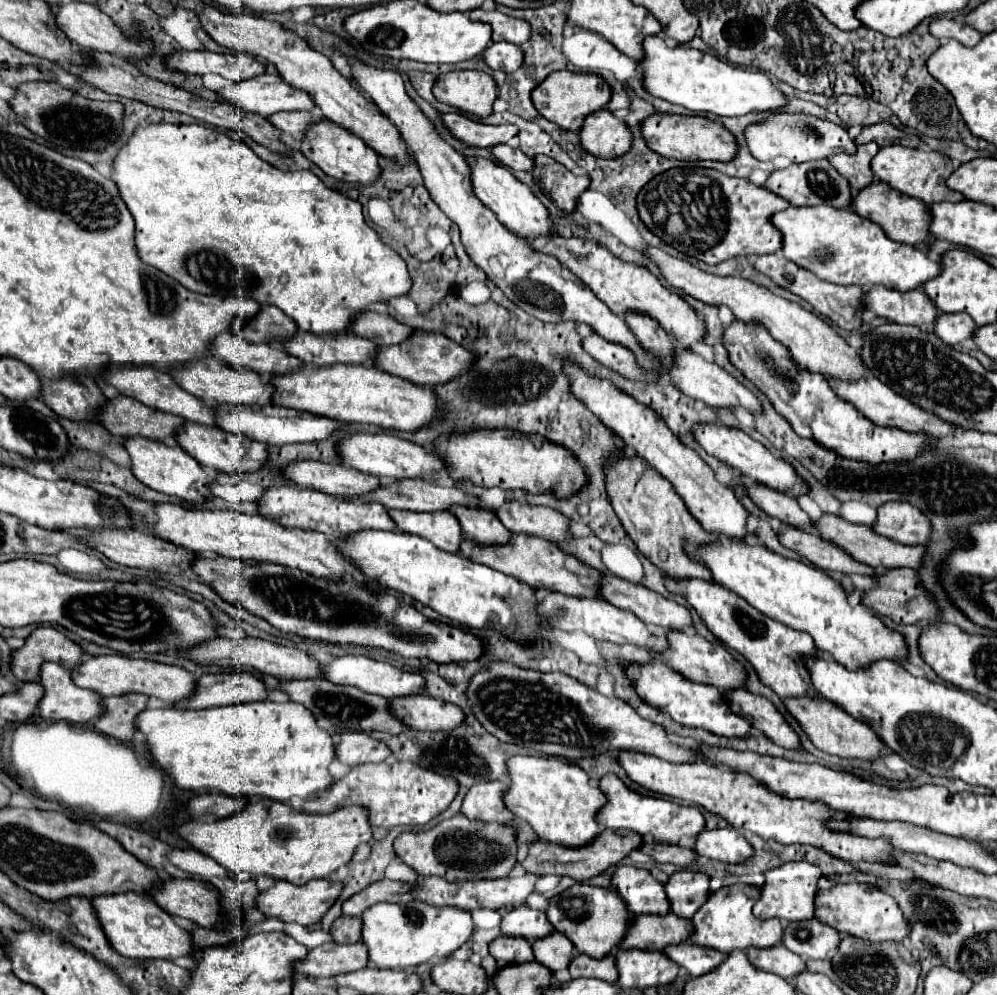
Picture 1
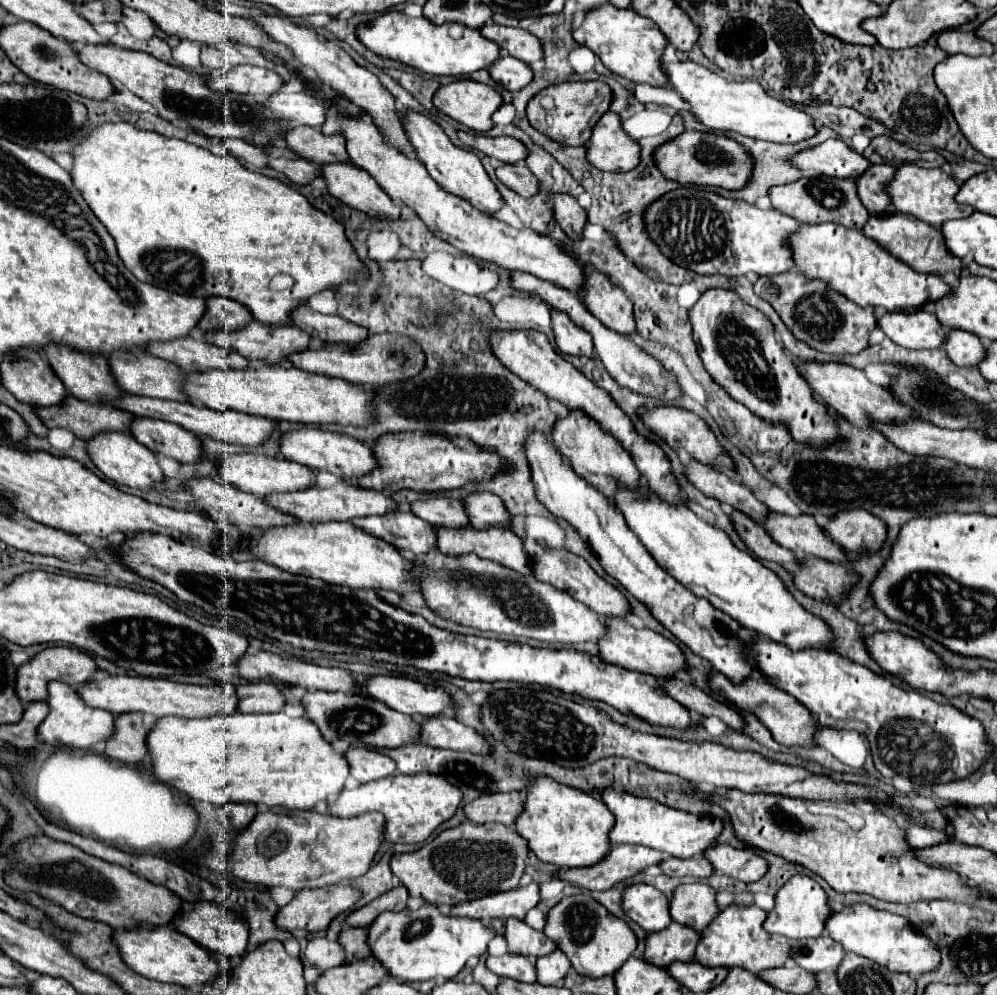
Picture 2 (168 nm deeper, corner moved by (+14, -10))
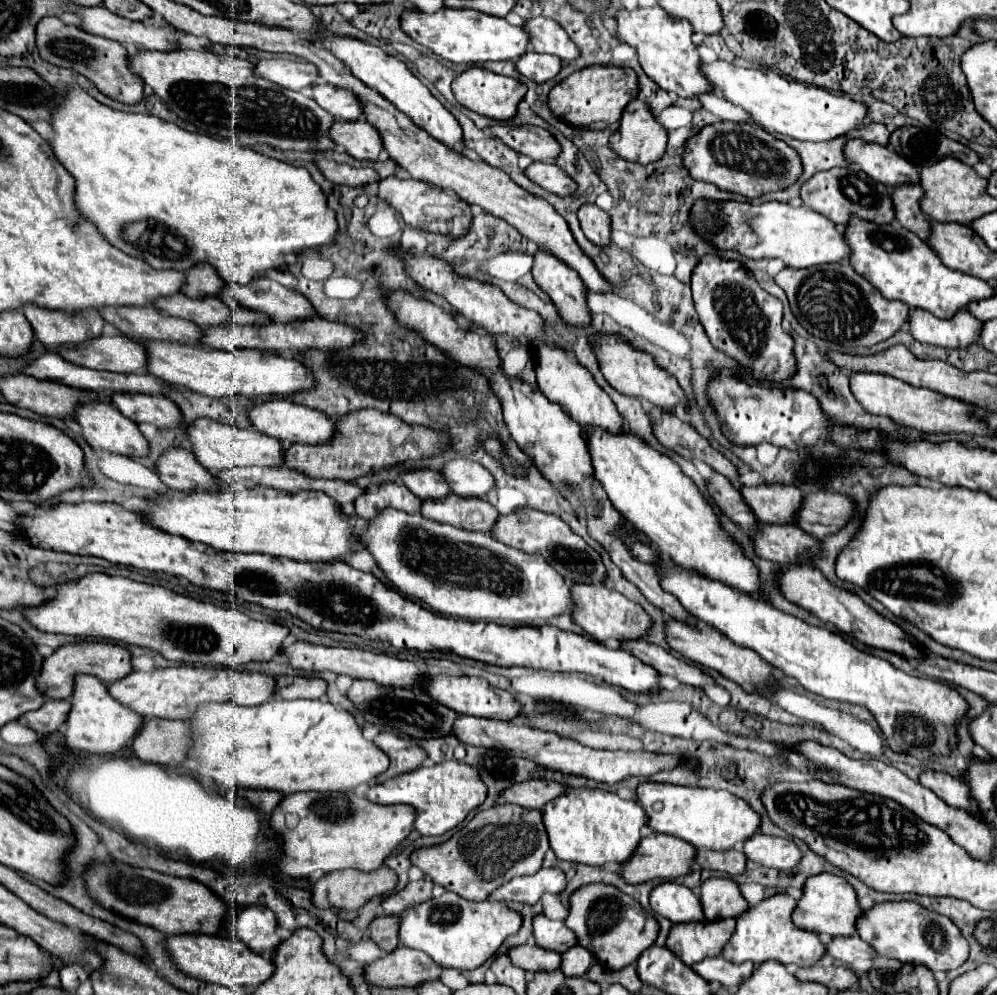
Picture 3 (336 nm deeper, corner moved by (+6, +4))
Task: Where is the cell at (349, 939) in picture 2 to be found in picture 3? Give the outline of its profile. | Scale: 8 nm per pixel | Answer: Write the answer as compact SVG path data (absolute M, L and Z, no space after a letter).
M377 916L371 920L367 928L369 938L383 952L391 952L397 946L397 924L399 924L399 916Z

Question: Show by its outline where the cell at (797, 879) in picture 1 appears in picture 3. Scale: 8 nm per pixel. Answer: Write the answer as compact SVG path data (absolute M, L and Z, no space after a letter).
M821 872L805 880L803 896L799 898L791 918L797 928L809 930L809 932L823 932L829 936L849 936L855 932L855 920L859 914L861 914L861 908L857 904L853 886L841 876Z

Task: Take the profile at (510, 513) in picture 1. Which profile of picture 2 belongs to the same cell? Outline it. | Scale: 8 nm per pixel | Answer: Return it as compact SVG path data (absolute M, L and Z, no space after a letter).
M489 492L469 494L465 500L465 510L469 510L469 522L473 528L483 530L489 526L509 526L509 512L505 510L501 498Z

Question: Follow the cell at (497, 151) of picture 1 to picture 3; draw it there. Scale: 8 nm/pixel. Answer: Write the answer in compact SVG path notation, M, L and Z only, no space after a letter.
M531 162L525 168L525 176L557 196L567 196L573 192L573 188L577 188L573 180L569 180L569 176L565 176L565 172L551 162Z

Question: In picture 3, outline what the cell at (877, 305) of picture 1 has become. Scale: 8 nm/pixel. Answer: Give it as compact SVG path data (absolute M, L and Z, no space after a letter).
M913 308L909 314L909 332L917 342L935 344L943 348L965 348L977 340L981 322L973 318L965 308L953 318L937 318L931 312Z

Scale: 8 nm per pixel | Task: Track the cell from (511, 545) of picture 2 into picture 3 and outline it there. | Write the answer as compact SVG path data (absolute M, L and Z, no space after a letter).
M449 494L449 500L437 500L437 504L423 502L421 514L433 522L473 532L493 532L497 524L495 506L487 500L463 500L457 494Z

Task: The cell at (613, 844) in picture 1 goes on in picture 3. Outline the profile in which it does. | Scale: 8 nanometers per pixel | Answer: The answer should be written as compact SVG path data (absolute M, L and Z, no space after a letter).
M651 832L647 836L641 838L639 846L635 848L635 852L631 854L631 858L623 864L619 864L619 874L625 882L629 884L641 884L647 880L655 880L655 878L677 878L683 876L691 870L691 862L693 862L693 846L685 844L685 840L677 840L675 836L667 836L667 834L657 834Z

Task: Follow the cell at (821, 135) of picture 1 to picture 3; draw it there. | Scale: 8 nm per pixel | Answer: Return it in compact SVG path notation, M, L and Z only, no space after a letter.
M851 138L845 144L845 158L849 164L857 164L867 176L887 186L919 182L917 166L881 144Z

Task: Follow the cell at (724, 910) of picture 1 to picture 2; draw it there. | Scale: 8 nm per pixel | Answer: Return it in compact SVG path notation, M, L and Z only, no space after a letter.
M733 904L719 912L719 916L701 932L703 938L697 946L697 962L703 966L741 966L753 974L759 974L769 968L779 968L789 960L791 942L785 936L767 934L763 930L763 922L767 912L759 906L741 906Z

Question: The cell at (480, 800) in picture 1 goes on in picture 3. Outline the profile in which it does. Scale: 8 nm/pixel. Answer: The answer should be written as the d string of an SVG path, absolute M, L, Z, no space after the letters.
M527 780L527 782L519 782L519 784L511 784L509 788L505 788L499 798L509 802L509 804L517 804L521 808L537 808L541 810L549 800L557 798L563 794L563 786L551 780Z

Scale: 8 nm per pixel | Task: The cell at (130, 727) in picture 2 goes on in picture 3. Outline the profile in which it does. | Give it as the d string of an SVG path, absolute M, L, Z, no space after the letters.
M151 718L143 720L141 730L131 742L131 748L143 762L169 764L173 760L183 762L189 744L189 722Z

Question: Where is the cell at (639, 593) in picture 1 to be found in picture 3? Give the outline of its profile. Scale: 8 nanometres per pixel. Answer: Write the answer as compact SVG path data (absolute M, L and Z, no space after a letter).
M521 508L509 516L501 516L493 536L503 544L527 554L541 554L571 584L605 584L607 570L601 562L601 554L593 550L581 536L577 536L559 516L545 514L535 508Z

